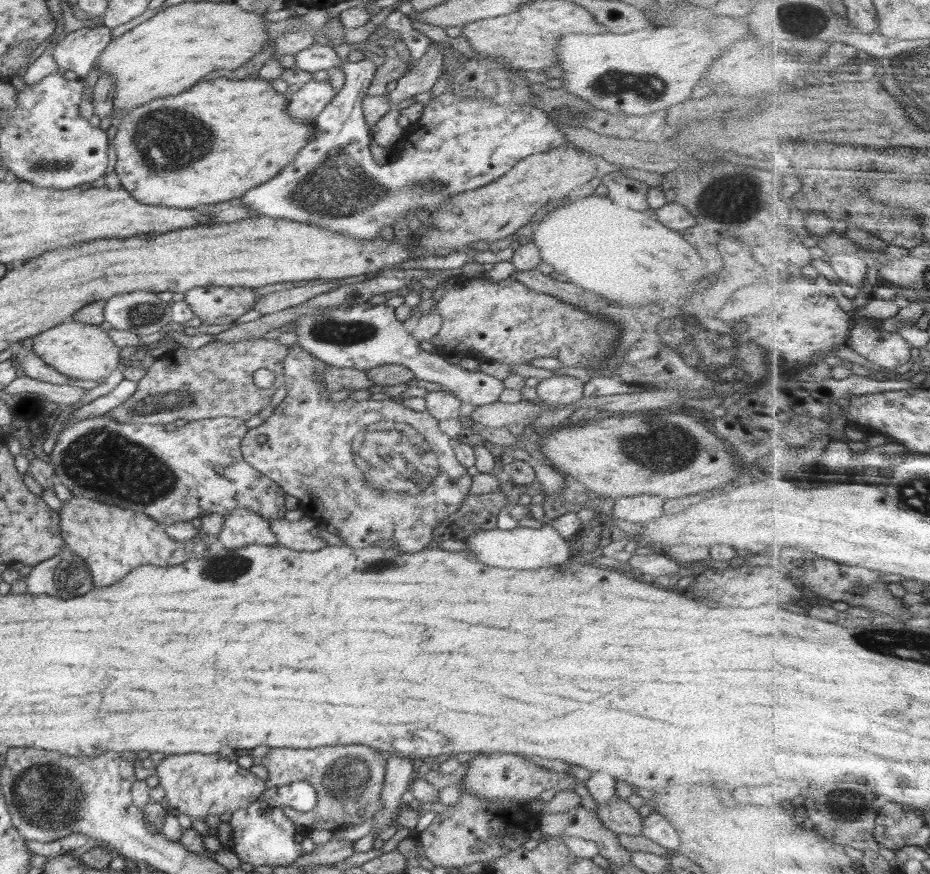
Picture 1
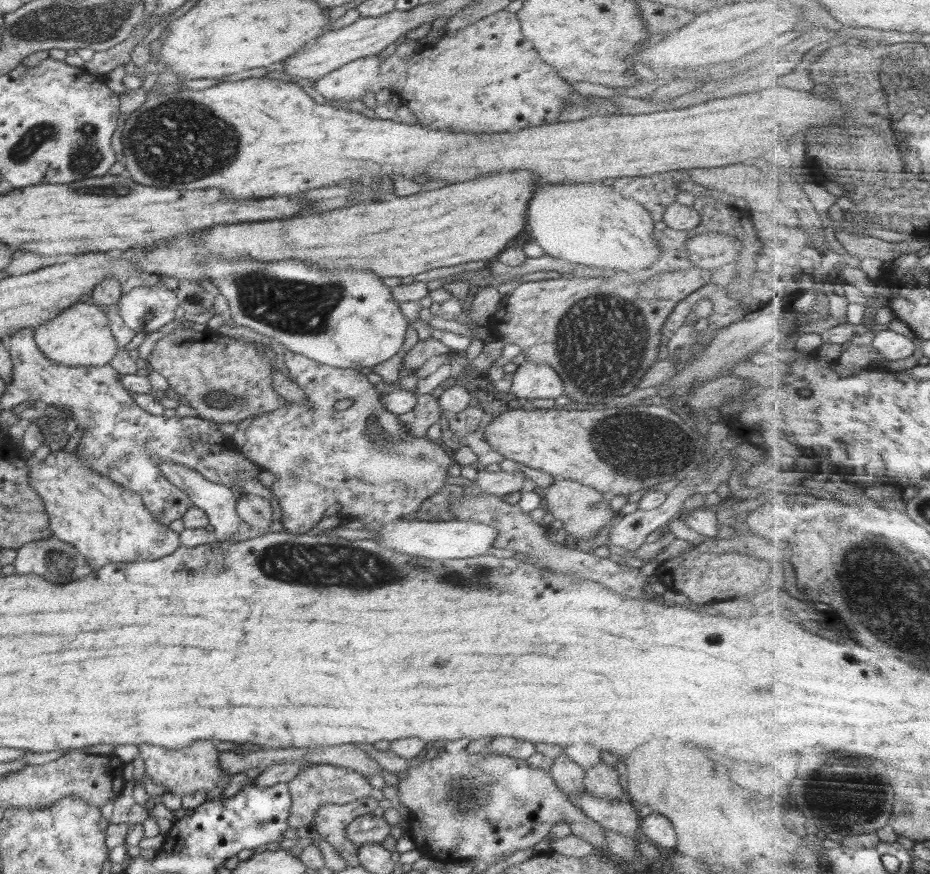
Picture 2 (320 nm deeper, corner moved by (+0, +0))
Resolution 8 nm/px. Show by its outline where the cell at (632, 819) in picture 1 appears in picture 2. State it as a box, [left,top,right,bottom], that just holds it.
[583,761,632,800]

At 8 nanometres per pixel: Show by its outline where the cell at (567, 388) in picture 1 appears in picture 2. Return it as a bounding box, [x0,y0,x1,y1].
[510,360,564,398]

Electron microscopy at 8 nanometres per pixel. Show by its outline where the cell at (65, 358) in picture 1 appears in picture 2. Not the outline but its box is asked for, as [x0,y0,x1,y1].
[33,301,119,366]

